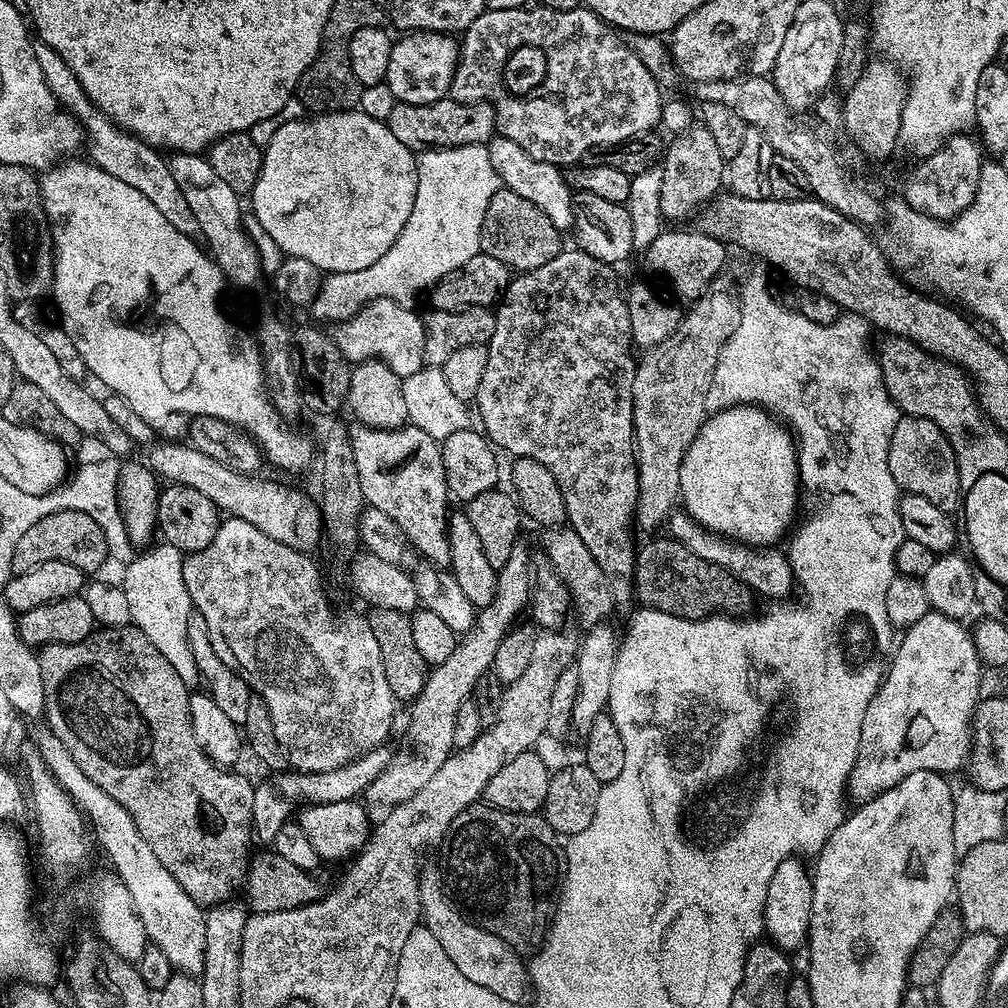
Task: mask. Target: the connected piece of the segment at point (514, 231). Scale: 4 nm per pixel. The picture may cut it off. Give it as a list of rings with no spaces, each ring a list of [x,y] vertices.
[[[497,187],[490,198],[490,206],[486,206],[480,231],[480,251],[483,255],[498,258],[498,262],[517,273],[529,272],[550,262],[550,258],[561,252],[560,240],[562,233],[534,202],[526,202],[526,198],[522,198],[522,194],[514,194],[514,190]]]

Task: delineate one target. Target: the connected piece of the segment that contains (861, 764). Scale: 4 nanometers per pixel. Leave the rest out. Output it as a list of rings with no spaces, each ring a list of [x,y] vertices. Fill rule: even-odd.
[[[929,610],[922,618],[922,622],[914,622],[914,626],[910,626],[903,633],[904,636],[895,645],[896,657],[892,660],[892,665],[886,668],[880,681],[880,687],[877,692],[872,695],[870,706],[866,706],[866,718],[862,718],[862,738],[858,742],[858,758],[854,762],[854,766],[848,775],[847,795],[856,799],[856,802],[872,800],[878,794],[882,794],[886,790],[890,790],[894,786],[898,786],[898,782],[902,782],[902,778],[910,778],[910,774],[915,772],[938,772],[941,774],[949,774],[948,772],[956,772],[965,767],[970,759],[972,751],[972,722],[976,714],[976,705],[982,699],[982,691],[980,692],[980,671],[982,665],[980,655],[972,641],[972,633],[965,625],[958,620],[952,620],[946,614]]]

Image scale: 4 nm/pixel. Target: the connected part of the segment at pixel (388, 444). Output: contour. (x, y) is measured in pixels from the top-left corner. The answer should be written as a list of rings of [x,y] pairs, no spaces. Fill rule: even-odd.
[[[356,426],[351,429],[351,438],[354,462],[357,463],[365,501],[392,518],[401,528],[411,547],[428,559],[425,561],[436,566],[450,565],[450,497],[440,453],[441,441],[430,438],[426,430],[418,430],[411,426]]]

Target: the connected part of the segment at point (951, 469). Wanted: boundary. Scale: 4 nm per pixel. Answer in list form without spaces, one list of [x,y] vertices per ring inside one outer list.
[[[901,415],[890,438],[888,465],[901,493],[918,494],[926,498],[926,502],[934,502],[938,510],[949,514],[961,507],[960,466],[956,463],[952,443],[938,426],[934,426],[934,422],[917,416]]]

